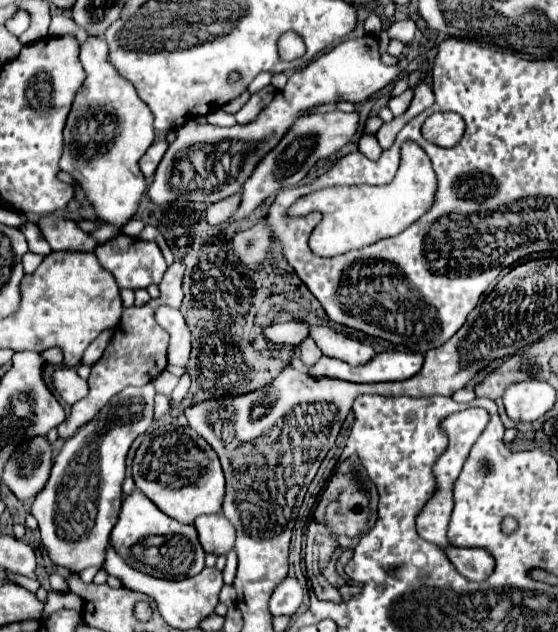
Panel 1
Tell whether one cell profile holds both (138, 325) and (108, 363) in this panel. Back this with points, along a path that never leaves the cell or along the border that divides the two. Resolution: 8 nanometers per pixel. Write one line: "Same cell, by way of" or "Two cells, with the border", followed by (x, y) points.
Same cell, by way of (129, 348)

